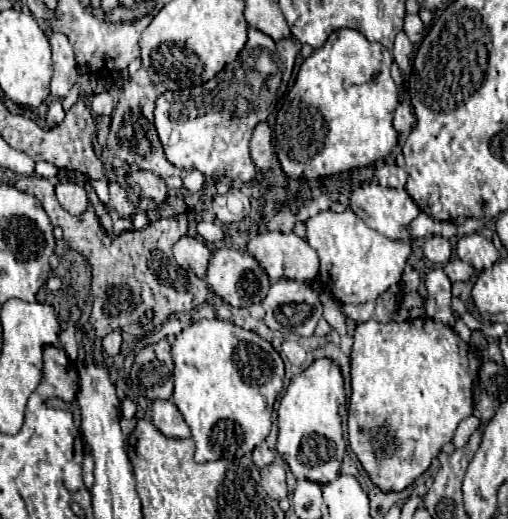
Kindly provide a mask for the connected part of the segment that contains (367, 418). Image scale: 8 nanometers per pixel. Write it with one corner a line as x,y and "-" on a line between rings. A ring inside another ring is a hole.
431,318
387,324
375,320
361,322
353,338
349,444
377,488
383,492
401,492
431,466
431,460
441,452
443,444
453,440
457,424
473,412
473,384
479,376
481,362
475,350
453,328
441,326

